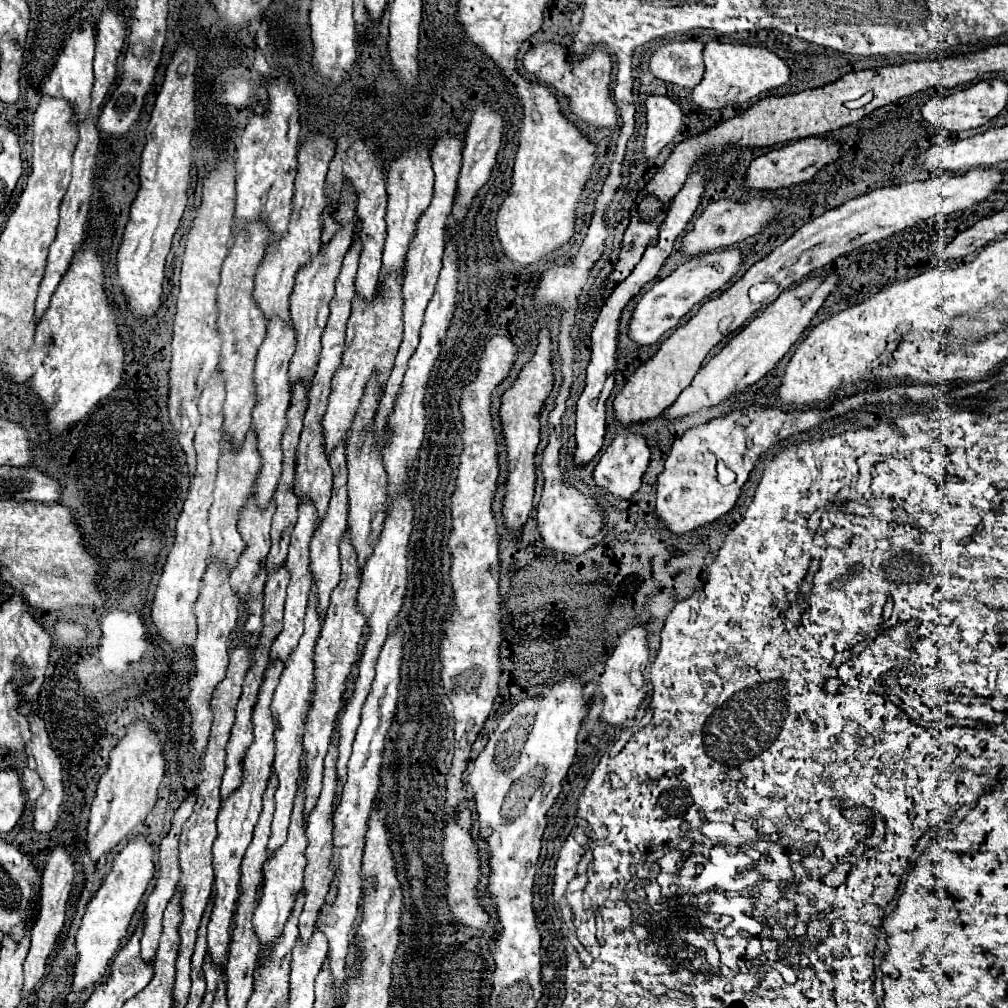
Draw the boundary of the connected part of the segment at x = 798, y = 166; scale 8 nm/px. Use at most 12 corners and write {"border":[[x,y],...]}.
{"border":[[826,138],[796,140],[750,162],[746,190],[810,180],[840,156]]}

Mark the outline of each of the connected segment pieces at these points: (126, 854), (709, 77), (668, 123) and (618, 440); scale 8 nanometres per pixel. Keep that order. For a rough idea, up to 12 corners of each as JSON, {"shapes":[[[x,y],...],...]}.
{"shapes":[[[136,836],[116,854],[76,934],[74,994],[106,978],[154,876]],[[708,42],[690,100],[702,110],[786,84],[790,68],[766,48]],[[666,96],[646,100],[644,156],[654,158],[684,128]],[[620,432],[598,460],[594,482],[630,500],[648,468],[640,434]]]}

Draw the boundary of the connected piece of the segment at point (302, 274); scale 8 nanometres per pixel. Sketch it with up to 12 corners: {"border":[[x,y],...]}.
{"border":[[352,188],[336,220],[342,230],[296,274],[290,316],[296,352],[288,374],[312,382],[334,282],[352,244]]}

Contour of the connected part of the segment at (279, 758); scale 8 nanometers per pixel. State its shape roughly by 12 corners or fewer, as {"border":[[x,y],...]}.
{"border":[[316,592],[272,698],[278,776],[266,854],[288,834],[320,634]]}

